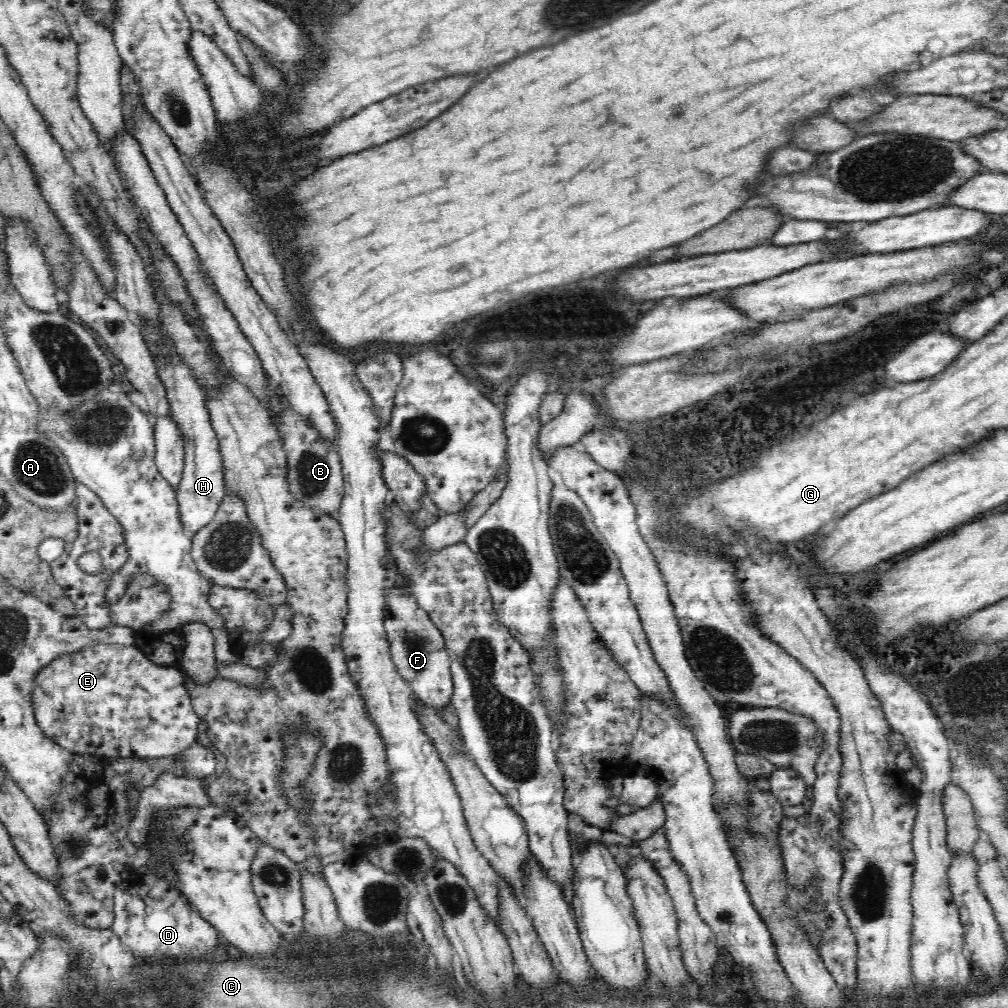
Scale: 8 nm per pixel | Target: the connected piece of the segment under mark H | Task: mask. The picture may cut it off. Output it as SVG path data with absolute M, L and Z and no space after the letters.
M164 330L162 341L164 342L160 342L160 345L164 345L164 349L168 352L162 353L161 357L154 355L153 350L149 350L149 352L153 354L158 376L166 389L171 416L178 423L185 442L185 467L183 468L182 482L178 484L176 491L182 528L188 535L193 536L206 524L212 522L227 492L224 483L223 458L202 388L196 383L190 367L184 363L182 357L178 356L175 343L166 330Z

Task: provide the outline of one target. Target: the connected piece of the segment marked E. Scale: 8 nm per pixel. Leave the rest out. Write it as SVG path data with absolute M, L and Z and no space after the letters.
M94 643L89 647L81 648L81 651L58 655L57 659L51 660L48 666L41 668L41 671L37 672L36 682L34 682L34 692L32 692L32 704L38 727L55 744L58 744L61 748L68 750L74 755L88 753L110 758L132 756L140 760L174 757L180 754L180 752L184 752L186 748L190 748L197 741L198 724L201 722L201 719L197 716L193 708L192 698L186 689L182 671L177 667L158 666L150 662L136 645Z

